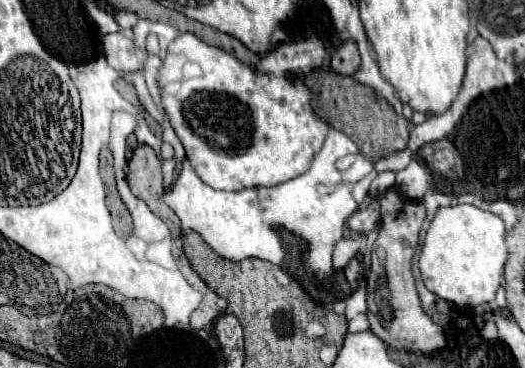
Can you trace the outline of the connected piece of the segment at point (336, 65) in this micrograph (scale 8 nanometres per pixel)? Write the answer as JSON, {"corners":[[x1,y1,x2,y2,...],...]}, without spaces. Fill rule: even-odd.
{"corners":[[353,40,349,42,343,42,331,56,331,70,337,72,337,74,345,74,345,76,351,76,357,68,359,68,359,50,357,50,357,44]]}

